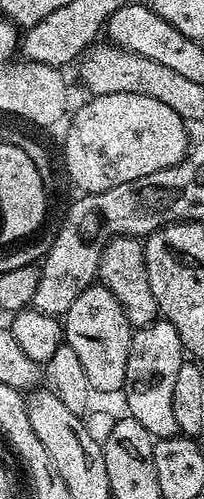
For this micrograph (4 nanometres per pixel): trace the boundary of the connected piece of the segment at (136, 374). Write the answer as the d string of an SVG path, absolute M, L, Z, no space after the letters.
M158 318L146 327L134 330L127 353L127 377L123 388L129 406L128 418L139 421L139 425L143 425L143 429L150 431L157 439L170 439L178 434L171 392L175 390L175 380L186 359L187 352L175 325L165 318Z

